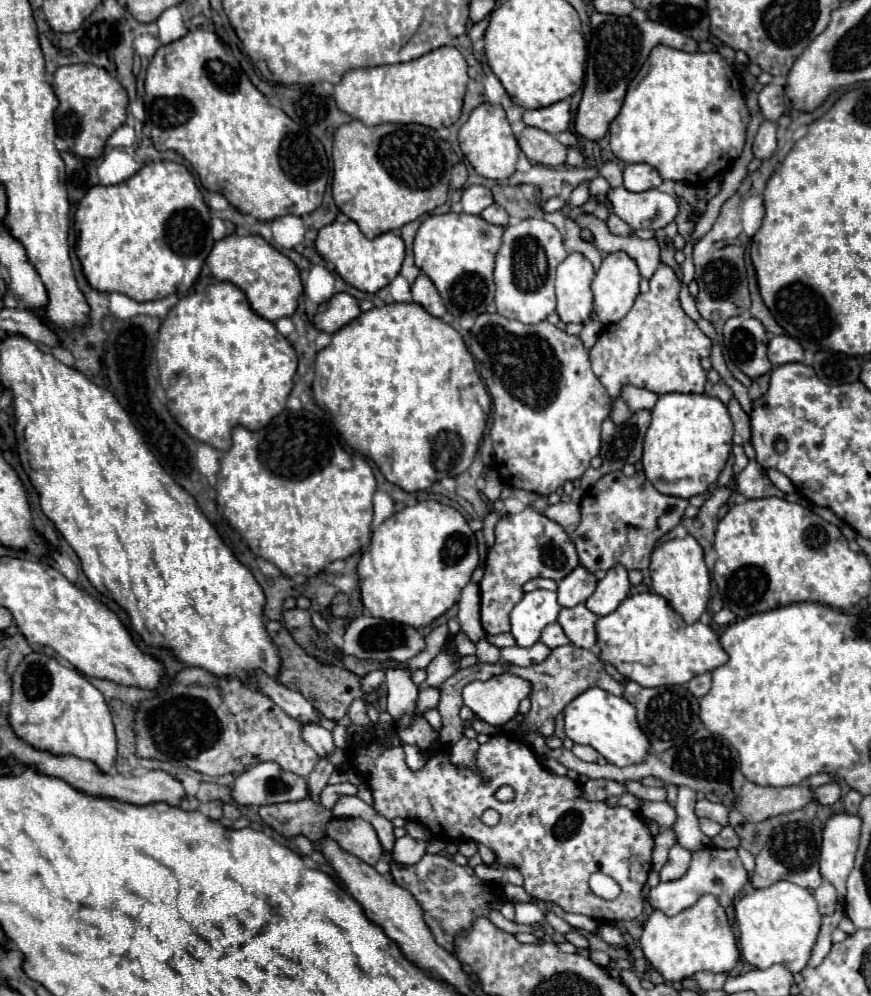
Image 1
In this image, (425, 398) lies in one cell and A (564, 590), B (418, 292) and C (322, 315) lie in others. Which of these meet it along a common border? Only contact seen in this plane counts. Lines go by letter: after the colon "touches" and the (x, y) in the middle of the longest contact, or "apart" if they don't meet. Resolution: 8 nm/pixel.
A: apart
B: touches (425, 310)
C: touches (348, 323)

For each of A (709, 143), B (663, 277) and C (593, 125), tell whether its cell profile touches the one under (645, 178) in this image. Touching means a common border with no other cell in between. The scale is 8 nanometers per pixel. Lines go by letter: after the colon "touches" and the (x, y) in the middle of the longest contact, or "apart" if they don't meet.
A: touches (647, 164)
B: apart
C: apart

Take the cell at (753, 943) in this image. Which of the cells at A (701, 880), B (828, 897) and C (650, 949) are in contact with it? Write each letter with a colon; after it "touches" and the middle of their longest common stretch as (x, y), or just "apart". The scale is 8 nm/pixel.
A: touches (734, 914)
B: touches (816, 902)
C: touches (739, 948)

